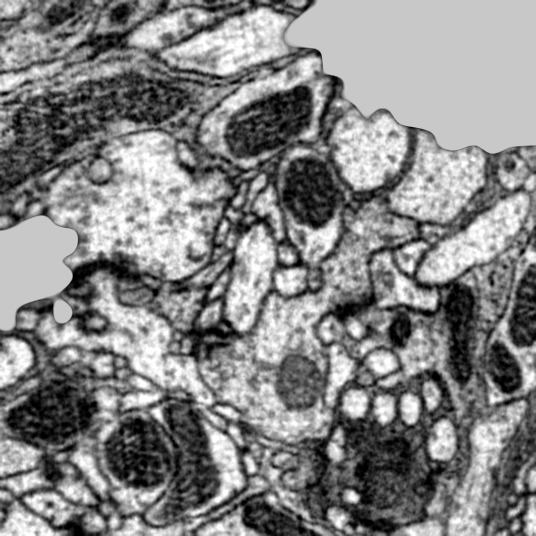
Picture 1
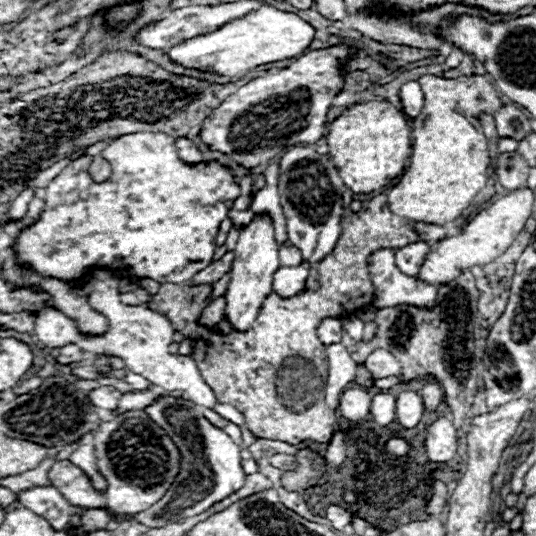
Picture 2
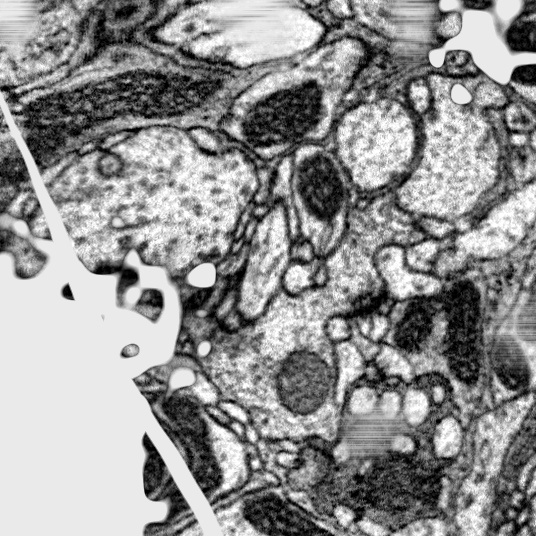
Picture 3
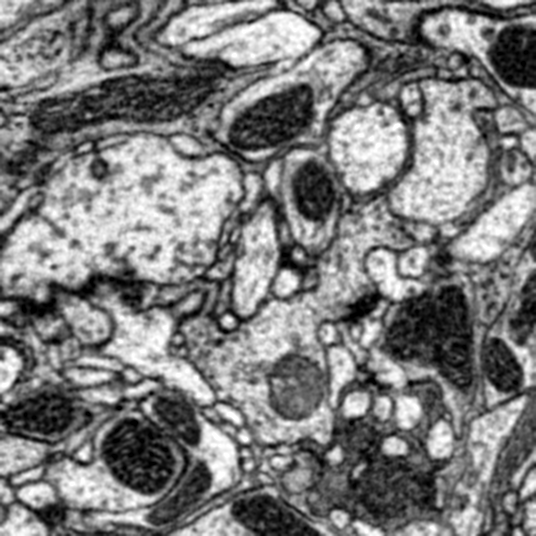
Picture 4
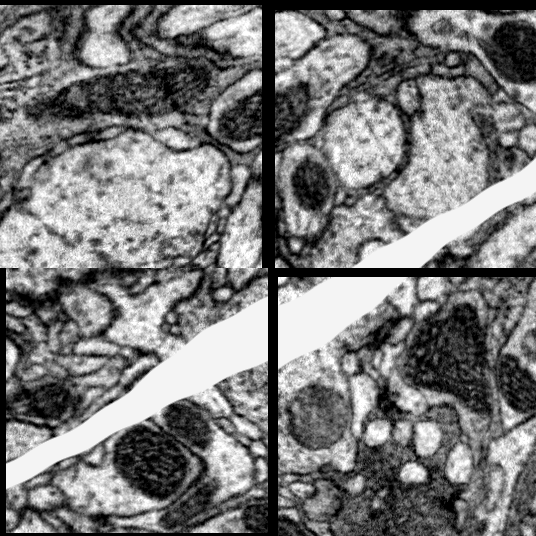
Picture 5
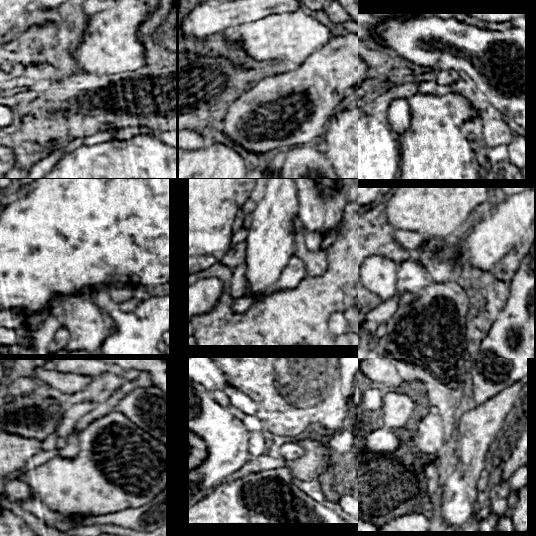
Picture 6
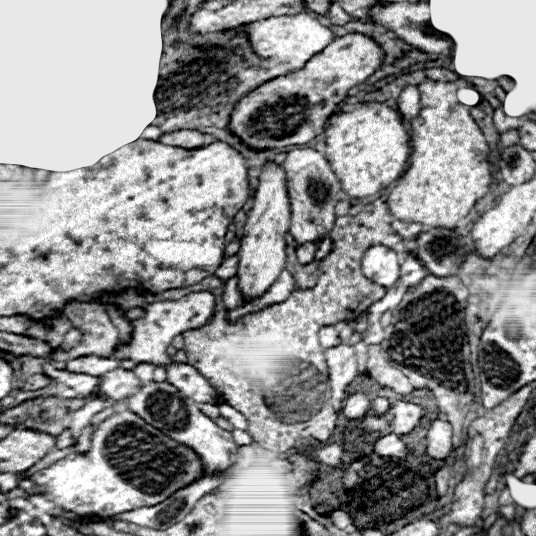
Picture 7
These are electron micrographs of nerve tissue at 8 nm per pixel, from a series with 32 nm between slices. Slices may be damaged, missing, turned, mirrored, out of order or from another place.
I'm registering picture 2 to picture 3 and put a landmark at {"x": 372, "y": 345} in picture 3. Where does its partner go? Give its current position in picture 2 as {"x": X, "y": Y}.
{"x": 363, "y": 349}

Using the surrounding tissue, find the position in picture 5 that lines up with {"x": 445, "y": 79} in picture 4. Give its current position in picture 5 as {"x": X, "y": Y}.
{"x": 443, "y": 76}

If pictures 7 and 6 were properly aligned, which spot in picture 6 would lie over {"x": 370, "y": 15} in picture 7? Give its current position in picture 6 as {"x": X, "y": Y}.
{"x": 359, "y": 29}

